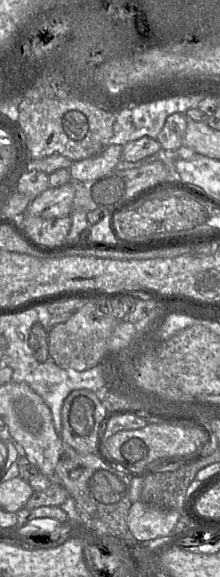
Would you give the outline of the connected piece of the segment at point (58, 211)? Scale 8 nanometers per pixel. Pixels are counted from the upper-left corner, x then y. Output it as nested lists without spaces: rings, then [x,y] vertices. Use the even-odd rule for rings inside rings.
[[[72,182],[57,188],[48,188],[32,199],[27,213],[44,219],[69,216],[72,212],[74,188]]]

